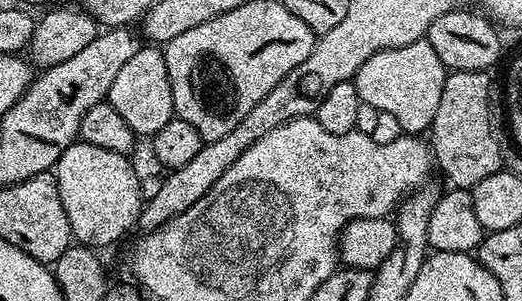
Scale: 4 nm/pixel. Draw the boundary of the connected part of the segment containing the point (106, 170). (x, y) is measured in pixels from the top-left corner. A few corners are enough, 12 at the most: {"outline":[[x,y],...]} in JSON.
{"outline":[[79,139],[54,166],[79,244],[137,228],[141,174]]}

